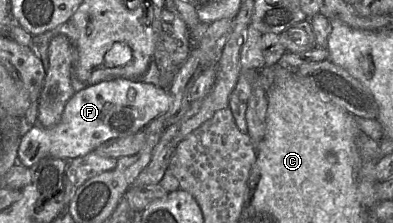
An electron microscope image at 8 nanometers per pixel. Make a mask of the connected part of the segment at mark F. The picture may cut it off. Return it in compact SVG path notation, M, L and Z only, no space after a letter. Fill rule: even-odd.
M115 78L112 80L105 80L105 81L95 83L93 85L89 85L75 92L74 95L68 100L68 102L66 103L65 109L63 111L61 120L57 125L55 125L52 128L41 128L38 125L27 127L28 131L23 134L20 144L19 144L19 148L18 148L18 152L17 152L18 163L20 163L21 165L27 168L30 168L34 164L38 163L41 159L46 158L46 157L60 158L63 160L70 161L77 157L84 156L94 151L98 146L100 146L102 143L108 140L111 140L113 138L129 136L129 135L137 133L138 131L143 130L143 128L147 124L151 123L156 117L168 111L171 104L172 104L172 97L171 97L169 90L163 89L160 86L156 86L152 83L141 81L139 79Z

